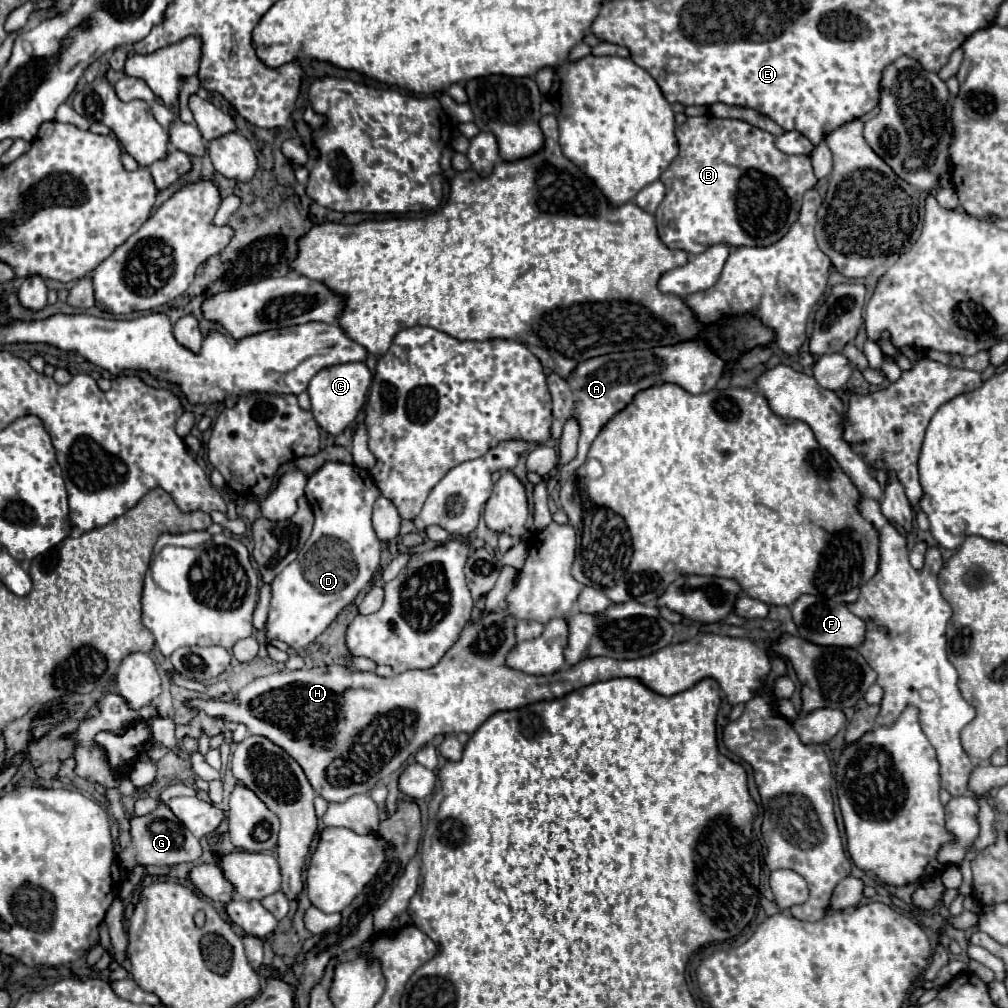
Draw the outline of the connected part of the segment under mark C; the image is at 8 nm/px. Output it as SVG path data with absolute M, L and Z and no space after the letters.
M349 362L323 368L317 372L309 382L309 398L311 398L311 412L317 424L331 436L341 434L353 420L357 418L359 410L363 408L371 386L371 372L363 362Z

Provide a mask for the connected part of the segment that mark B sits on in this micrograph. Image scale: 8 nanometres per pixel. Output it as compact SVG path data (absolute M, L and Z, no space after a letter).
M699 116L699 118L687 118L685 124L675 128L675 136L679 142L679 154L677 158L671 162L671 166L661 174L661 182L667 188L667 194L663 198L663 202L659 204L657 212L655 212L655 220L657 220L657 230L659 230L659 238L663 240L663 244L667 248L673 250L685 250L689 254L701 254L705 248L715 246L715 244L725 244L725 246L769 246L775 244L777 240L781 240L781 236L785 236L785 232L789 232L789 228L793 226L793 222L799 216L799 208L801 208L801 198L807 190L811 190L817 184L817 178L813 174L809 156L789 156L783 154L781 150L775 148L775 136L759 130L747 122L741 120L729 120L729 118L715 118L715 116Z

